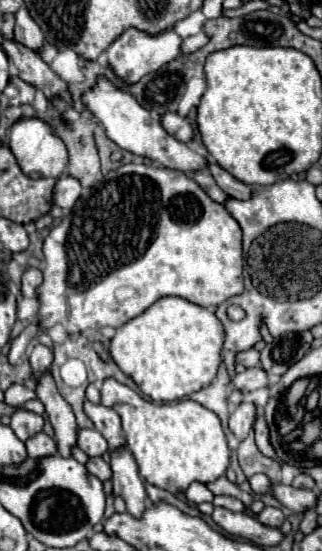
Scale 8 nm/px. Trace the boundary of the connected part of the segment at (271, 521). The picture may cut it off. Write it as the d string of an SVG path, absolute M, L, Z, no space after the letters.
M266 506L256 518L260 524L270 526L270 528L280 528L280 524L284 522L284 514L278 508L270 508L270 506Z

